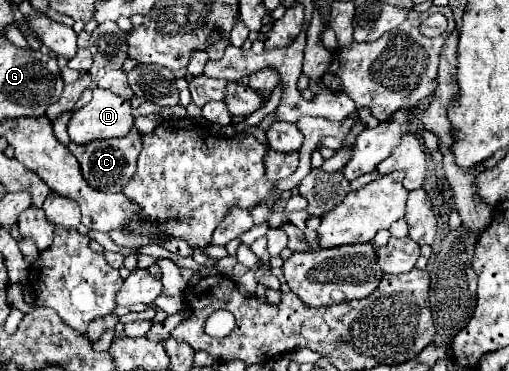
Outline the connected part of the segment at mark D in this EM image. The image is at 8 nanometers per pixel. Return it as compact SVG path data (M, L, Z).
M95 88L93 100L75 110L69 120L69 138L75 144L85 144L105 138L121 138L133 128L129 100L113 94L111 90Z

